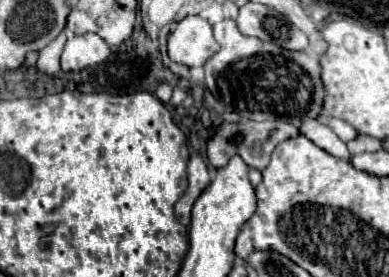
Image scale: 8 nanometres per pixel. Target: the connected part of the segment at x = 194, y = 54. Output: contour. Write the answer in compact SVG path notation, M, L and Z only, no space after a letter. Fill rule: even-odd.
M186 16L176 24L168 36L168 56L186 66L204 66L204 62L218 52L212 26L200 16Z

